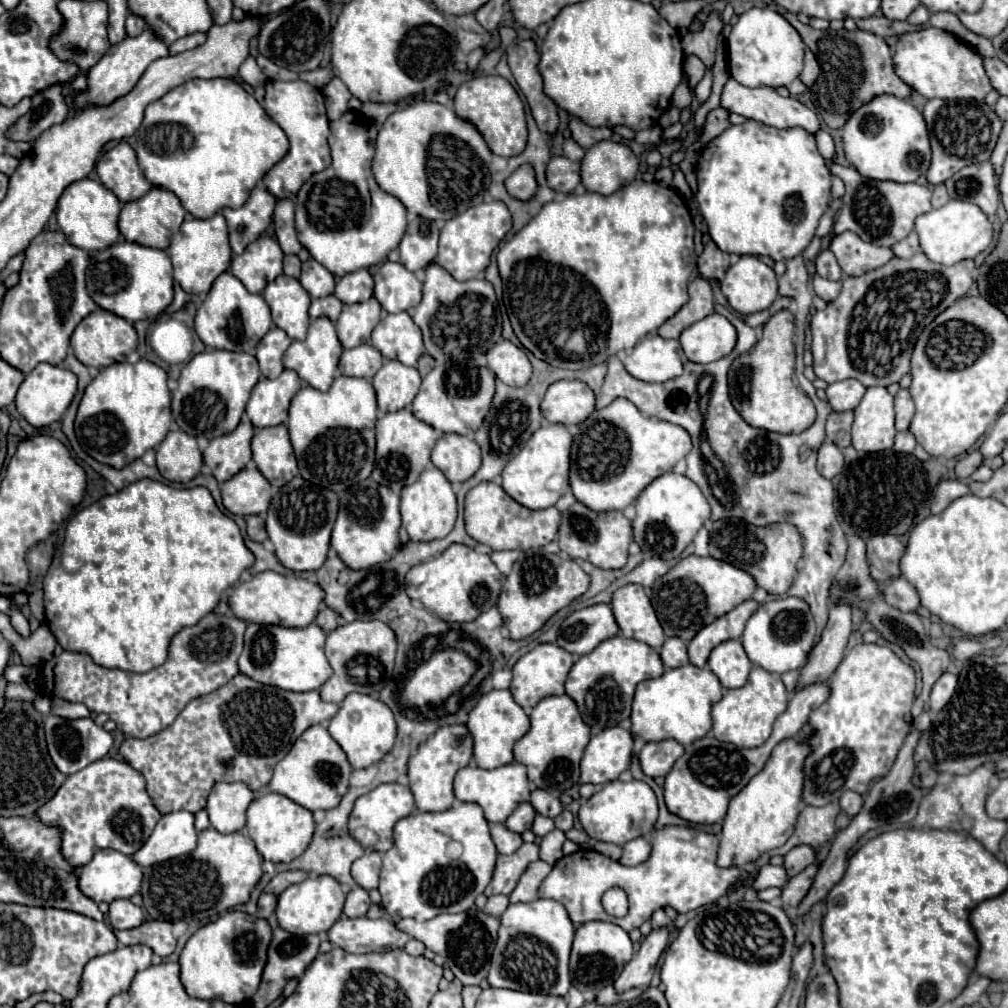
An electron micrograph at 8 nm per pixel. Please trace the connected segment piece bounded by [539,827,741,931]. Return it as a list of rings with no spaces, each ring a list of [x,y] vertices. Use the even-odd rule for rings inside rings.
[[[665,827],[653,833],[651,845],[651,857],[637,867],[625,867],[593,849],[579,849],[571,855],[565,855],[543,879],[539,897],[559,901],[567,909],[573,923],[587,923],[597,919],[631,931],[641,927],[659,907],[669,905],[679,913],[687,913],[701,905],[715,903],[739,879],[741,869],[721,869],[715,865],[719,845],[715,835],[707,835],[691,827]],[[611,887],[621,887],[629,897],[629,913],[623,919],[607,915],[601,905],[601,895]]]

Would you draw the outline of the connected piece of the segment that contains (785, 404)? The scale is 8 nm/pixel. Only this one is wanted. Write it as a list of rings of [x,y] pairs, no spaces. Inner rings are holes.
[[[783,309],[775,313],[763,325],[763,337],[757,341],[751,353],[741,355],[729,369],[729,397],[737,413],[751,427],[767,429],[775,433],[801,433],[815,421],[815,405],[809,397],[803,397],[793,385],[795,369],[795,345],[793,345],[793,315]]]

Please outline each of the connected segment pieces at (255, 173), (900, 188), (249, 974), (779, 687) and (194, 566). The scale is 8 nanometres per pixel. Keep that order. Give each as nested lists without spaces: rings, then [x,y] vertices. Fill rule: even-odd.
[[[193,79],[175,87],[159,101],[153,101],[145,109],[145,117],[135,133],[135,139],[137,139],[135,151],[137,151],[139,167],[143,169],[147,181],[153,183],[155,187],[163,187],[175,193],[183,209],[197,219],[209,219],[223,207],[231,207],[231,209],[241,207],[247,201],[249,191],[257,185],[257,181],[289,151],[289,139],[283,133],[283,129],[263,111],[263,107],[257,103],[255,97],[251,97],[241,85],[229,79]],[[177,129],[179,129],[179,141],[171,141],[173,139],[171,135]],[[185,131],[191,135],[191,145],[177,147],[175,143],[183,143],[181,133]]]
[[[835,161],[829,163],[831,173],[839,175],[845,183],[843,205],[835,217],[835,233],[853,231],[863,241],[893,247],[897,241],[905,239],[913,231],[913,223],[919,215],[931,211],[931,191],[919,183],[895,183],[895,181],[875,181],[857,173],[853,167],[839,165]]]
[[[241,911],[221,915],[215,923],[197,929],[185,943],[179,965],[181,983],[185,991],[195,999],[221,999],[231,1005],[247,1005],[257,991],[261,973],[267,959],[267,947],[271,941],[271,927],[263,919],[253,919]],[[263,923],[263,927],[261,927]]]
[[[753,667],[747,683],[741,689],[725,691],[723,699],[713,705],[713,735],[715,739],[733,743],[737,747],[759,747],[769,739],[775,719],[787,709],[787,701],[789,697],[779,675],[761,667]]]
[[[139,479],[131,485],[127,485],[125,489],[121,489],[115,495],[107,495],[103,499],[99,499],[97,503],[81,509],[69,523],[65,529],[65,541],[63,545],[55,551],[51,567],[43,579],[43,591],[45,591],[45,621],[49,625],[49,629],[53,631],[53,635],[57,637],[57,643],[65,649],[65,651],[73,651],[73,653],[87,653],[91,655],[91,659],[105,667],[105,669],[121,669],[121,671],[135,671],[135,673],[145,673],[153,667],[159,667],[161,663],[165,663],[167,659],[167,649],[169,643],[173,639],[173,635],[177,631],[181,631],[183,627],[191,627],[195,625],[201,617],[205,617],[207,613],[211,613],[215,609],[215,605],[219,603],[219,595],[221,591],[225,591],[225,587],[231,587],[239,575],[249,569],[253,565],[255,557],[253,553],[245,547],[243,537],[239,533],[239,527],[233,519],[229,519],[227,515],[223,515],[219,511],[219,507],[215,505],[211,493],[205,487],[191,487],[191,489],[177,489],[153,479]]]

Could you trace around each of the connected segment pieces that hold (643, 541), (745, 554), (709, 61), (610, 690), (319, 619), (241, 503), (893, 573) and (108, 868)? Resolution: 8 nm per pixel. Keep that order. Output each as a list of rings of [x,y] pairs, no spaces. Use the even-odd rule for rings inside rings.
[[[663,473],[635,501],[637,515],[633,519],[633,539],[643,553],[659,559],[675,559],[695,539],[697,531],[709,519],[709,503],[701,489],[679,473]]]
[[[719,519],[713,523],[709,553],[713,559],[727,561],[737,569],[747,571],[757,587],[763,587],[771,595],[783,595],[795,575],[795,565],[801,559],[803,543],[799,531],[791,523],[775,523],[769,527],[755,527],[741,519]]]
[[[711,13],[707,23],[703,25],[703,31],[697,31],[697,33],[687,33],[683,39],[681,39],[681,45],[683,45],[683,51],[687,55],[697,55],[707,69],[713,69],[713,63],[715,63],[715,45],[717,45],[717,35],[721,33],[723,29],[723,23],[721,23],[721,17],[717,13]]]
[[[615,635],[611,639],[605,639],[591,653],[575,661],[565,681],[565,693],[577,703],[577,709],[583,721],[589,725],[591,733],[595,735],[627,719],[631,715],[631,701],[633,701],[635,685],[645,679],[659,677],[661,673],[663,673],[663,663],[657,649],[637,639]]]
[[[321,605],[319,615],[315,617],[315,623],[317,623],[325,633],[331,633],[331,631],[337,629],[337,625],[339,625],[339,615],[337,615],[335,611],[331,611],[329,607]]]
[[[249,463],[221,485],[221,497],[225,509],[233,515],[263,515],[269,509],[271,485],[259,469]]]
[[[875,535],[867,541],[867,559],[871,565],[871,577],[875,581],[891,581],[901,577],[899,559],[905,547],[895,535]]]
[[[99,849],[99,853],[95,853],[95,857],[79,869],[79,889],[83,895],[91,897],[95,903],[101,903],[101,901],[111,903],[121,897],[129,899],[131,895],[139,893],[141,879],[143,879],[141,867],[131,857],[115,849]]]

